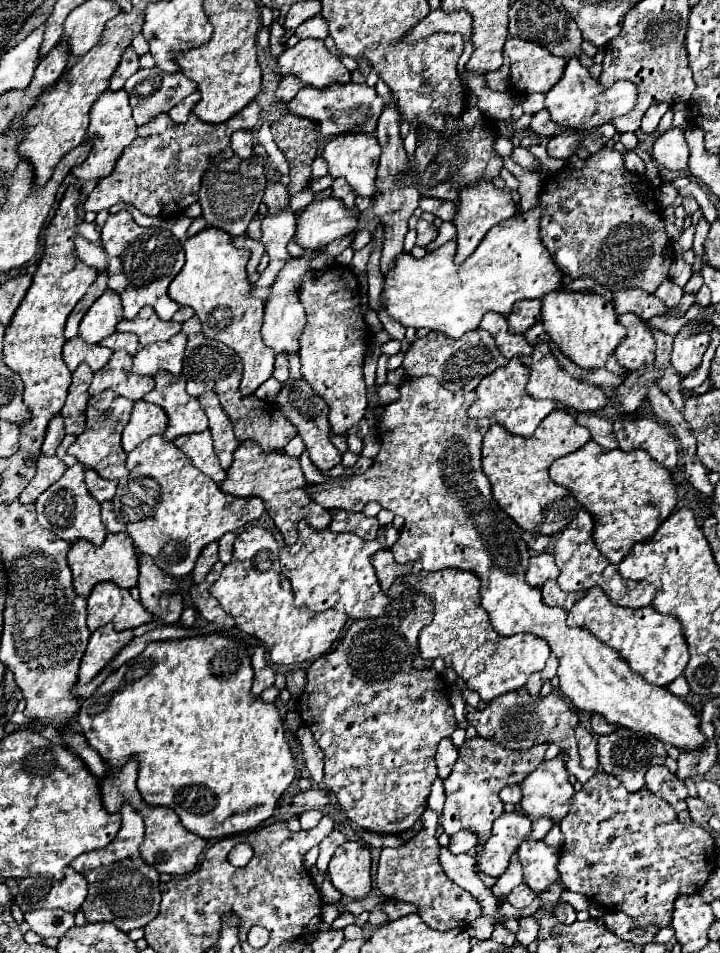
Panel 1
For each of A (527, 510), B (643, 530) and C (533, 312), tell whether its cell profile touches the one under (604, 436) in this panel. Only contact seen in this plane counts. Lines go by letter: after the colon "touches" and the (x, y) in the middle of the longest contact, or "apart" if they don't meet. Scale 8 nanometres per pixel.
A: touches (582, 425)
B: touches (602, 445)
C: apart

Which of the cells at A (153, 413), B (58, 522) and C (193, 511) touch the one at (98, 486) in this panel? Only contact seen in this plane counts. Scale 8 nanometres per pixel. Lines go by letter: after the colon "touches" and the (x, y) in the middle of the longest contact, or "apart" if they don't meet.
A: apart
B: touches (87, 488)
C: touches (115, 490)

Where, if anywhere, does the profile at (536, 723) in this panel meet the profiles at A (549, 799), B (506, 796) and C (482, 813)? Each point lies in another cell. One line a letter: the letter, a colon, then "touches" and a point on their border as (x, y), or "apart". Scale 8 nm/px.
A: touches (564, 765)
B: apart
C: touches (510, 749)

